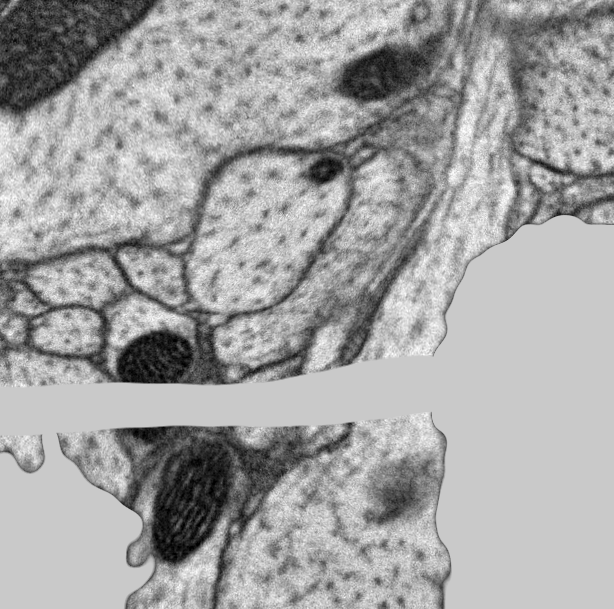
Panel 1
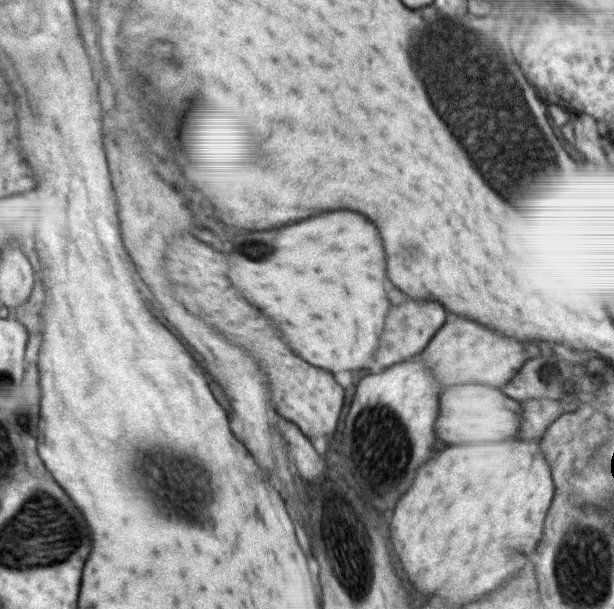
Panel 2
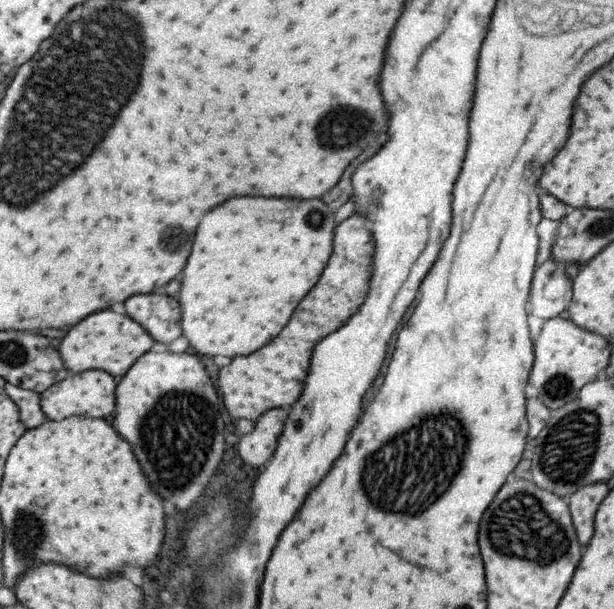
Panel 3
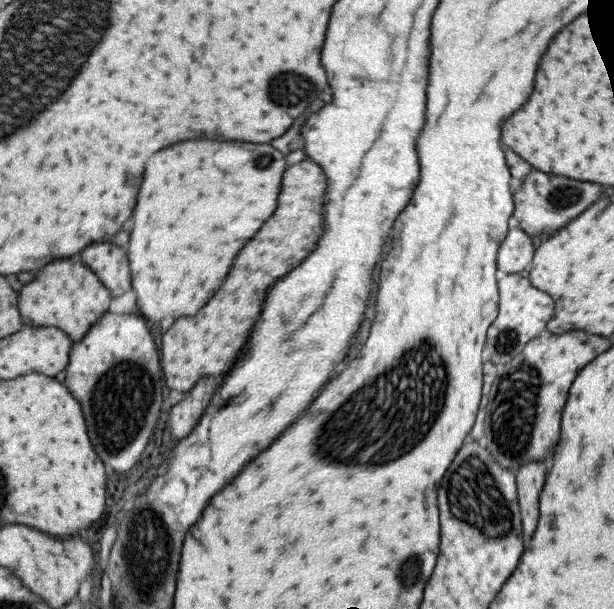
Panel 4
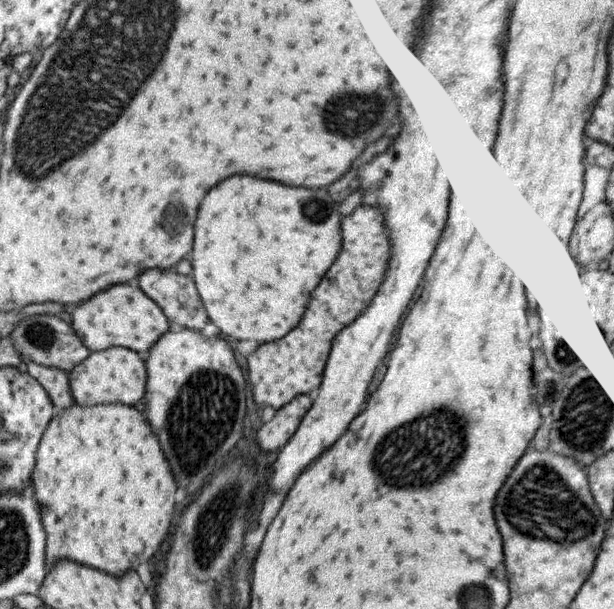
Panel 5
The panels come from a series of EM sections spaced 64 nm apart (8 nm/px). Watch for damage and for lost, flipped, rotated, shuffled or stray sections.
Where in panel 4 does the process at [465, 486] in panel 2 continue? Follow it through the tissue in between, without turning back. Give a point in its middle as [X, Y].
[26, 461]

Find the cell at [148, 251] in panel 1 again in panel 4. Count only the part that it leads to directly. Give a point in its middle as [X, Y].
[112, 266]

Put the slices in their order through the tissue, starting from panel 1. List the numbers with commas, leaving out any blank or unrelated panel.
1, 2, 5, 3, 4

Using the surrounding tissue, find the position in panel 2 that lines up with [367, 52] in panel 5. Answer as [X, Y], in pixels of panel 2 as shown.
[221, 67]

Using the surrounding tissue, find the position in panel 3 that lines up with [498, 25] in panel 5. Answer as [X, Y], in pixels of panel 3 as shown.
[464, 71]

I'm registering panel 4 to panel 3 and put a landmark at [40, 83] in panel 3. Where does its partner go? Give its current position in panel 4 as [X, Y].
[12, 27]

